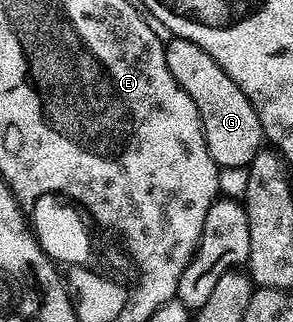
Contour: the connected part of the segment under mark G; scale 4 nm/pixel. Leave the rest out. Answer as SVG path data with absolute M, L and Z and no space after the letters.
M175 37L169 41L165 43L168 72L172 72L176 84L180 84L180 88L192 96L192 104L196 104L212 160L219 168L249 166L264 146L262 125L256 108L252 108L248 96L236 88L236 80L232 80L232 76L228 76L228 72L224 72L224 68L220 68L220 64L216 64L216 60L212 60L204 48L200 48L200 44Z

